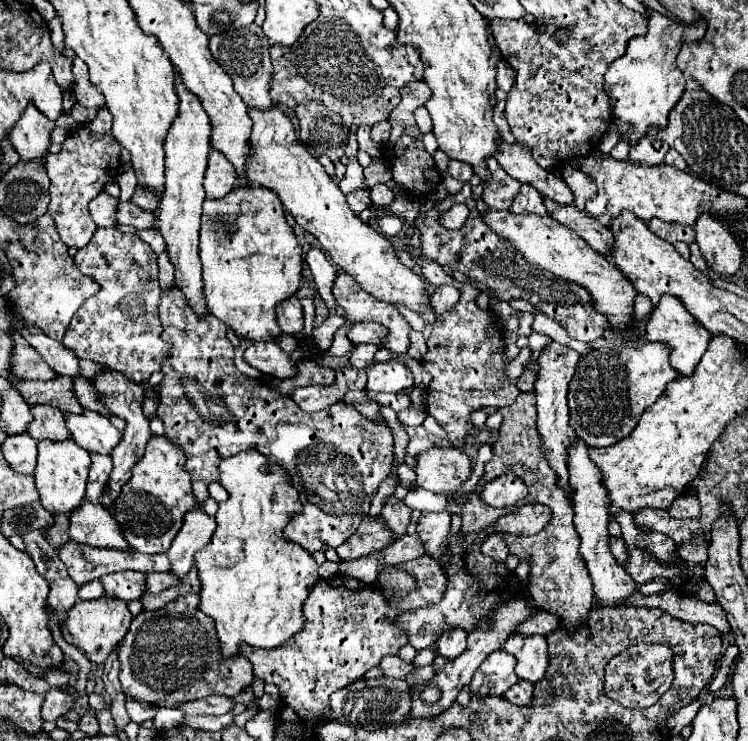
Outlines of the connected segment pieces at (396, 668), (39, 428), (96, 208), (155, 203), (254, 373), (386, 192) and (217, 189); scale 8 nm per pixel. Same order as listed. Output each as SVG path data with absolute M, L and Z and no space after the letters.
M389 655L389 657L385 657L385 659L381 659L381 663L379 663L379 667L383 669L383 673L387 675L387 677L397 677L397 679L405 679L405 675L409 675L411 673L411 669L413 669L413 665L411 663L405 663L401 657L397 657L397 655Z
M45 405L31 407L31 411L33 411L33 423L29 425L29 435L33 439L37 439L37 441L71 439L69 431L65 427L65 417L61 411L57 411L55 407L45 407Z
M105 191L89 203L89 213L91 213L93 221L97 223L97 227L115 227L117 225L117 219L115 219L117 205L119 205L119 199L111 197Z
M137 185L131 201L133 201L137 207L145 209L145 211L157 211L157 209L159 209L159 199L157 199L157 195L155 195L153 191L141 187L141 185Z
M240 338L240 344L234 351L234 363L237 369L244 375L253 379L262 378L262 374L257 369L251 367L243 358L247 345L249 345L249 343L245 343L245 339Z
M375 185L373 189L371 189L371 201L375 203L375 205L389 205L389 203L393 203L393 199L395 199L395 193L387 187L387 185Z
M213 151L209 153L209 165L205 171L205 193L207 199L221 199L225 197L237 183L237 173L233 173L233 165L219 153Z

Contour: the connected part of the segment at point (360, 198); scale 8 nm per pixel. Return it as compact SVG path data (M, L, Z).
M363 185L361 189L349 193L349 195L347 195L347 203L349 203L349 207L351 207L355 213L361 213L363 209L367 209L367 207L369 207L369 187Z

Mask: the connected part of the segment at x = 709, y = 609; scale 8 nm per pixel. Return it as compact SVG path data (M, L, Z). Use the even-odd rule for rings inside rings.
M639 591L633 593L633 599L629 599L629 605L649 605L659 607L673 617L689 623L707 623L721 631L721 635L731 633L731 625L727 623L725 611L721 611L719 603L701 603L699 599L681 599L679 595L673 595L673 591L657 593L651 597L641 595Z

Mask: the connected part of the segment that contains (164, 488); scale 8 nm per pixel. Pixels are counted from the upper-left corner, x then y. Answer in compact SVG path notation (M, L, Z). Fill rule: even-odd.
M151 437L145 455L133 467L131 479L123 485L121 495L115 501L113 517L121 525L127 543L135 551L147 555L165 553L179 533L185 513L197 507L189 483L189 473L183 469L183 461L185 455L181 455L181 447L169 443L165 437Z

